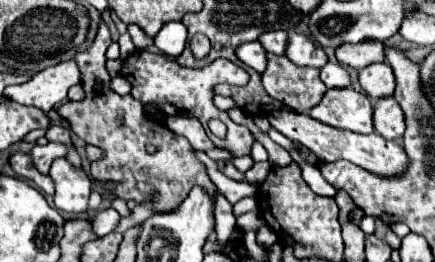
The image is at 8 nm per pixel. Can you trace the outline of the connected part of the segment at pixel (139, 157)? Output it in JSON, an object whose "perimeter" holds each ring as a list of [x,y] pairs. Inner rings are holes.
{"perimeter":[[[102,23],[92,47],[76,53],[76,65],[82,73],[86,97],[82,101],[68,101],[58,107],[58,113],[70,123],[72,131],[80,139],[104,151],[104,157],[92,163],[90,175],[100,181],[116,181],[116,195],[124,201],[134,199],[142,203],[142,199],[146,199],[146,187],[148,191],[158,191],[158,207],[154,207],[154,211],[170,211],[170,207],[176,207],[188,195],[190,187],[194,187],[194,183],[216,193],[206,165],[192,155],[192,147],[186,139],[182,139],[182,135],[176,135],[160,121],[148,119],[144,105],[132,95],[122,97],[112,91],[112,79],[104,67],[104,53],[110,43],[110,31],[106,23]]]}

